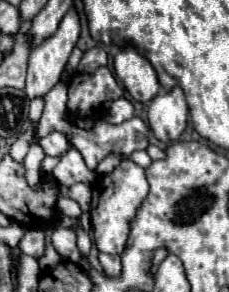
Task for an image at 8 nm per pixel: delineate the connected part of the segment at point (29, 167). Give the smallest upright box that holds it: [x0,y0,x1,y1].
[24,143,43,187]

